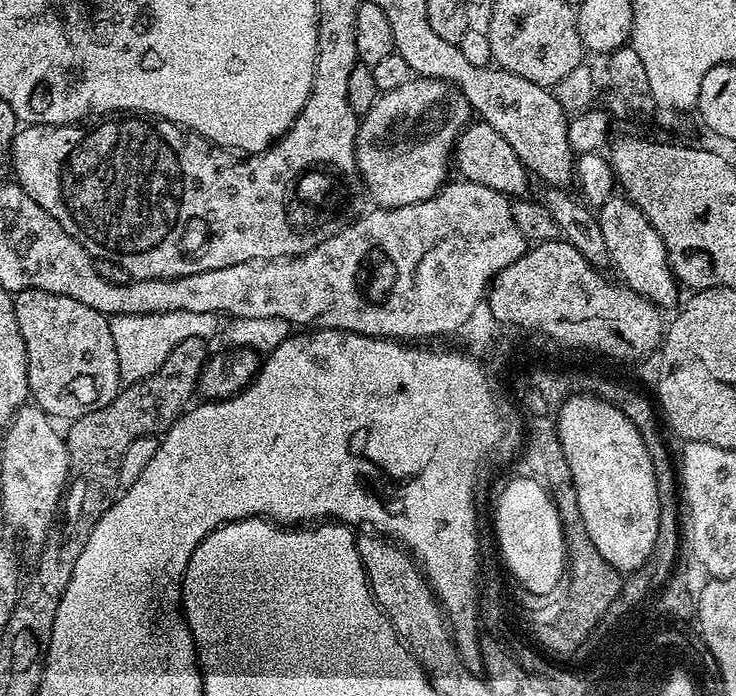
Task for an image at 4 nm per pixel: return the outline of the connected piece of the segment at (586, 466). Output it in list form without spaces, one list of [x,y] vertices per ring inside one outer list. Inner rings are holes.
[[[569,395],[555,413],[555,439],[560,440],[562,455],[568,464],[568,474],[575,489],[574,508],[580,511],[584,523],[587,543],[593,544],[598,552],[617,573],[635,574],[648,561],[658,533],[659,502],[658,489],[654,480],[654,469],[642,436],[630,420],[611,402],[599,395]]]

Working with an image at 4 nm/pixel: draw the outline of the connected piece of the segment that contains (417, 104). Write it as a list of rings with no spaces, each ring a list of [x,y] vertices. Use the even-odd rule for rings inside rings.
[[[413,75],[398,90],[378,97],[356,132],[356,170],[369,194],[376,196],[377,205],[401,208],[435,196],[449,179],[455,142],[472,115],[459,87],[438,78]]]

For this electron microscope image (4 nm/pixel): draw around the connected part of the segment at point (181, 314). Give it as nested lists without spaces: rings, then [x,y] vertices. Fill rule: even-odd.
[[[174,310],[173,312],[155,312],[149,316],[138,314],[122,314],[113,316],[108,321],[110,334],[114,334],[114,350],[118,354],[118,370],[120,379],[125,385],[138,382],[150,374],[154,374],[166,362],[170,350],[186,338],[198,338],[211,341],[216,332],[217,313],[194,314],[194,310]]]

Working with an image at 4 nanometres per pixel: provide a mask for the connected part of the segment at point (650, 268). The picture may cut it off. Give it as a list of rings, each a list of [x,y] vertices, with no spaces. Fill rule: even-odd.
[[[613,194],[606,203],[599,205],[598,219],[602,226],[602,239],[606,242],[611,267],[616,267],[615,275],[627,284],[630,290],[634,290],[639,296],[645,296],[657,308],[675,309],[681,299],[682,288],[668,264],[666,246],[662,238],[658,238],[658,230],[650,226],[646,214],[642,214],[638,205],[623,195]]]

